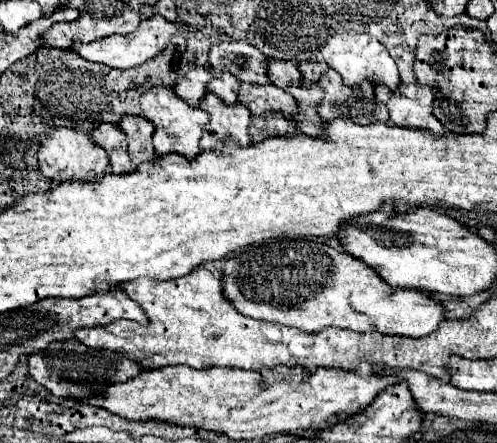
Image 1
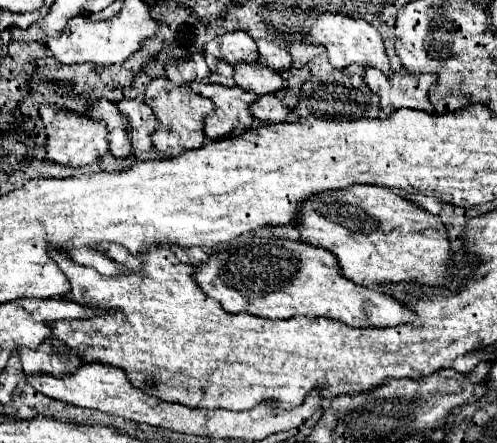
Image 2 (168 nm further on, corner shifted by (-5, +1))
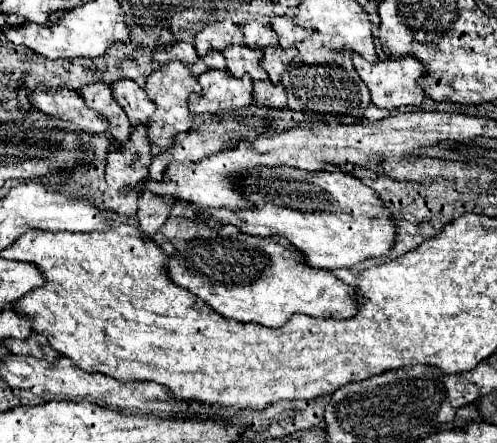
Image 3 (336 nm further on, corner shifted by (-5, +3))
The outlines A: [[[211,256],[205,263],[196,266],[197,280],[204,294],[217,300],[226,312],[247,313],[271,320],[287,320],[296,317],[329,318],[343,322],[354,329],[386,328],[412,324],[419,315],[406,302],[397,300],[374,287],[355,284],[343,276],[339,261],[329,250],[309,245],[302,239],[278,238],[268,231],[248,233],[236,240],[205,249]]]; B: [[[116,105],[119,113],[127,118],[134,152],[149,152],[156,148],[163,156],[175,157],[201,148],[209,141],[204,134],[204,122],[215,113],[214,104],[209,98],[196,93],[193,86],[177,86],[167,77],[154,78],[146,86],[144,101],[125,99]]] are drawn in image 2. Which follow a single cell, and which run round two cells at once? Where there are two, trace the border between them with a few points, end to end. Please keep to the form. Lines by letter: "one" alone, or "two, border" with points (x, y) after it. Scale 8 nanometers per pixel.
A: one
B: two, border (144, 101), (158, 122), (151, 136), (154, 147)

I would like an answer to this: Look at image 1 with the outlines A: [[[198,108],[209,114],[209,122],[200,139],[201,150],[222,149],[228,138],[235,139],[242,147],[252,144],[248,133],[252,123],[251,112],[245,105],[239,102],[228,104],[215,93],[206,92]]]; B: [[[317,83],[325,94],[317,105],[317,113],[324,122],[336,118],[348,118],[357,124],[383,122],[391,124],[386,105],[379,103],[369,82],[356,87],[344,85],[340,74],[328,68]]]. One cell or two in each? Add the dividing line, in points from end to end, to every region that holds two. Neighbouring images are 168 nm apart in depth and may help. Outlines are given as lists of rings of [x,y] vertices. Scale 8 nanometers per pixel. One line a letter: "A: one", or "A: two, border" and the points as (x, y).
A: one
B: one

